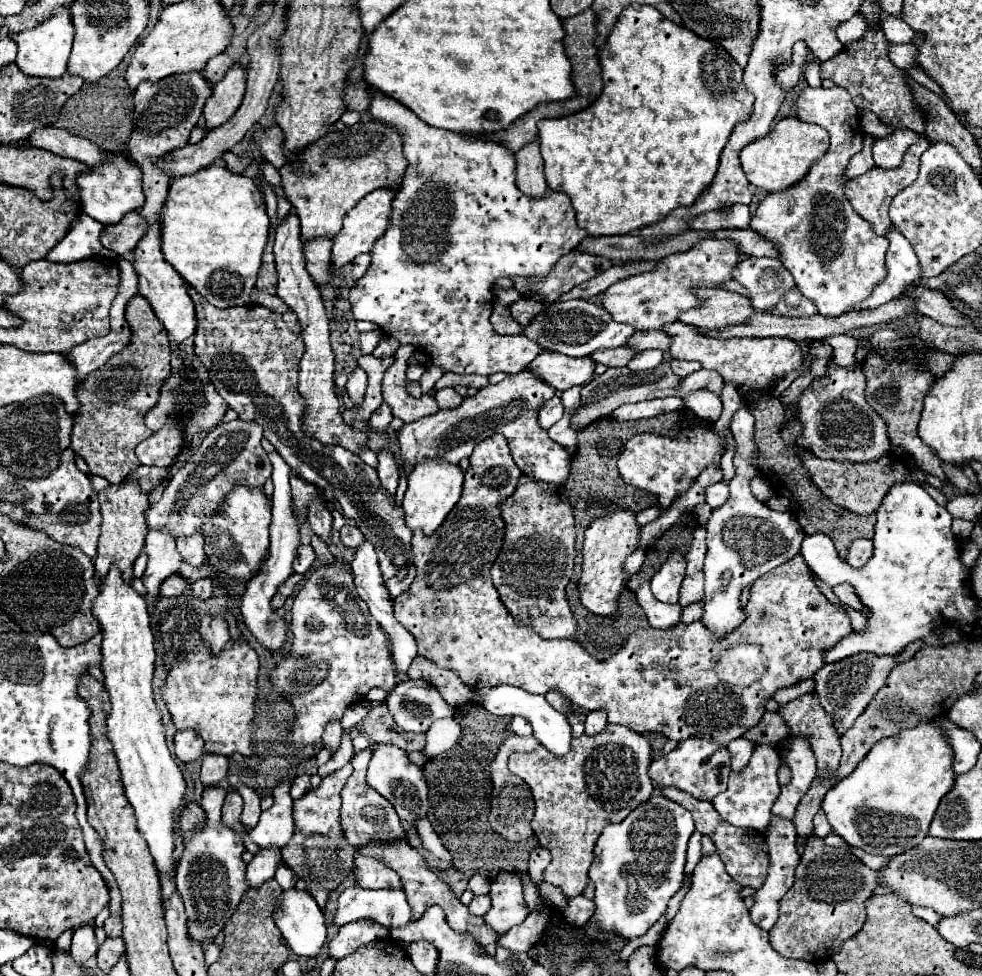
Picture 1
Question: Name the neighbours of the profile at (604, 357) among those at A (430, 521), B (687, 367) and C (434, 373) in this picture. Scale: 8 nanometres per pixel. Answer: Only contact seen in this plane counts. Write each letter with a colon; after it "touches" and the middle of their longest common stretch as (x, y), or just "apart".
A: apart
B: apart
C: apart

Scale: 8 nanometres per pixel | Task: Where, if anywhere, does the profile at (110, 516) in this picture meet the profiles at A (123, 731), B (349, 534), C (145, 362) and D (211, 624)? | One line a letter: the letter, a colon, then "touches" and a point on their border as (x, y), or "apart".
A: touches (119, 570)
B: apart
C: touches (119, 483)
D: apart

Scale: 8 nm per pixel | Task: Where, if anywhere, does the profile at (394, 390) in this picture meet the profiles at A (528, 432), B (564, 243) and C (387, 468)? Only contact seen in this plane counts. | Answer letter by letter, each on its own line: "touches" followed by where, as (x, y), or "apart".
A: touches (421, 417)
B: touches (409, 344)
C: apart

